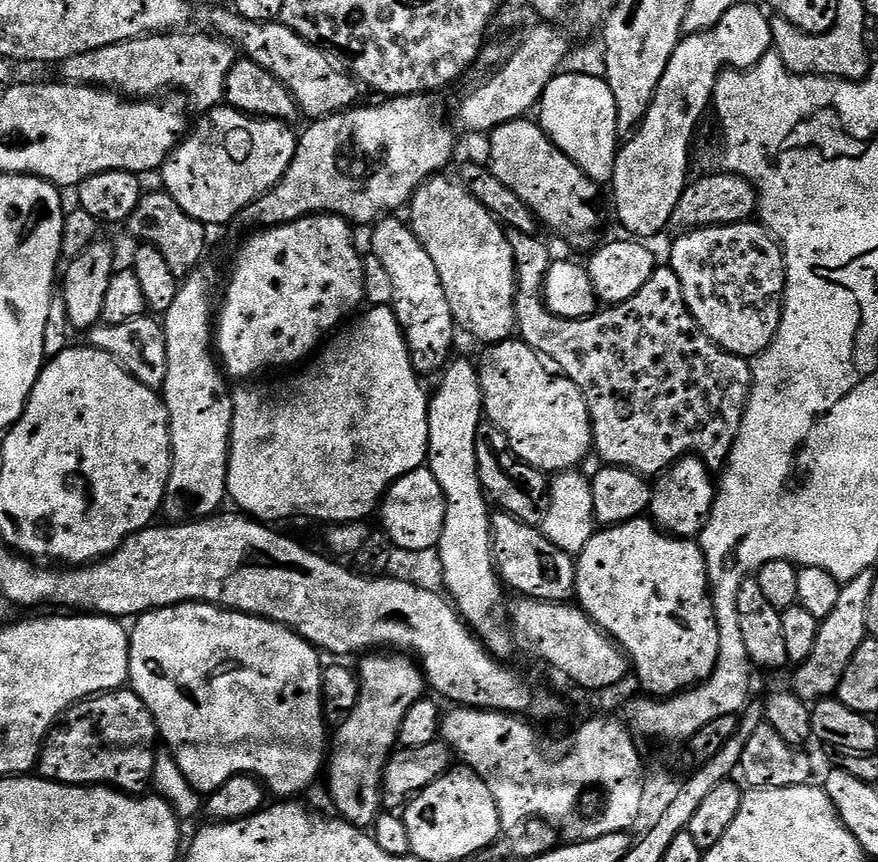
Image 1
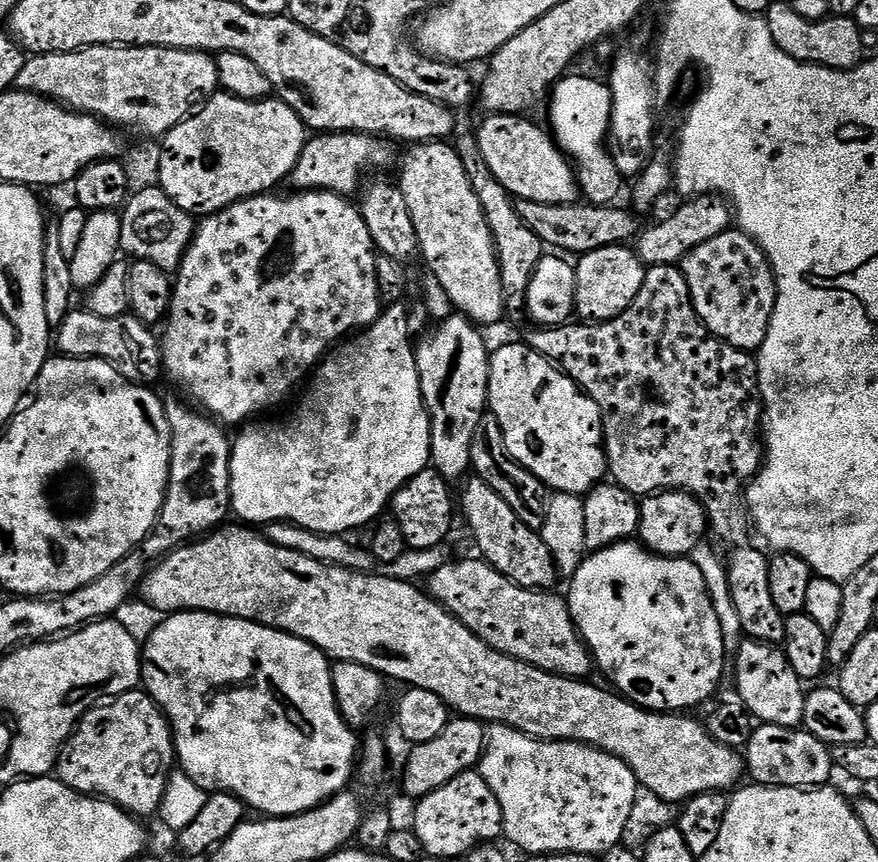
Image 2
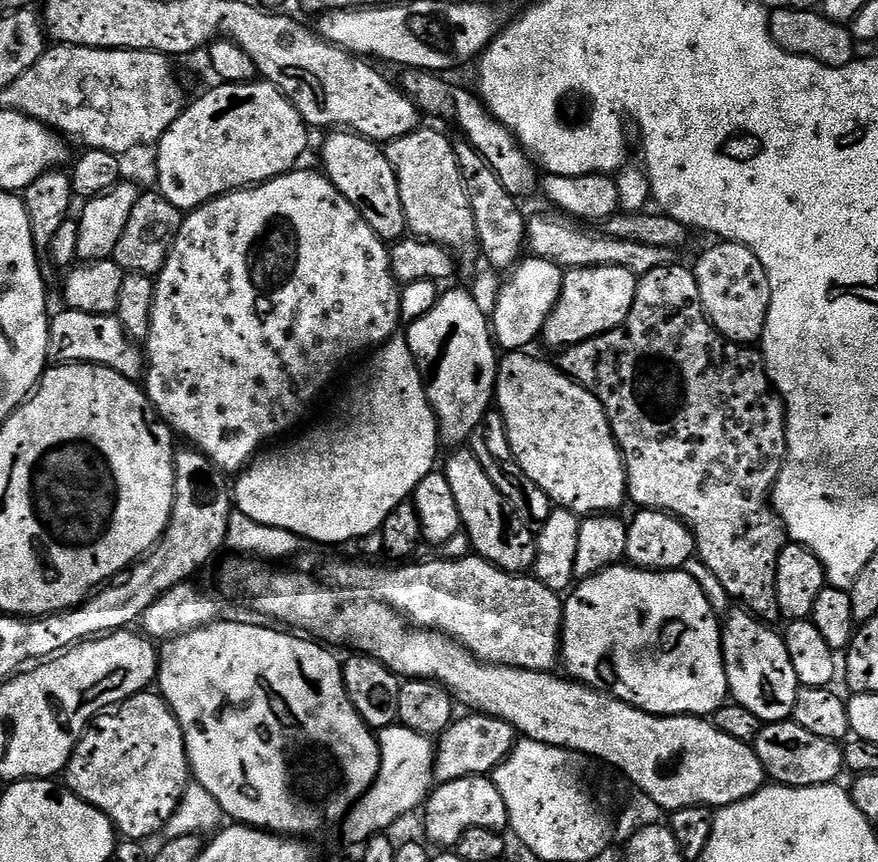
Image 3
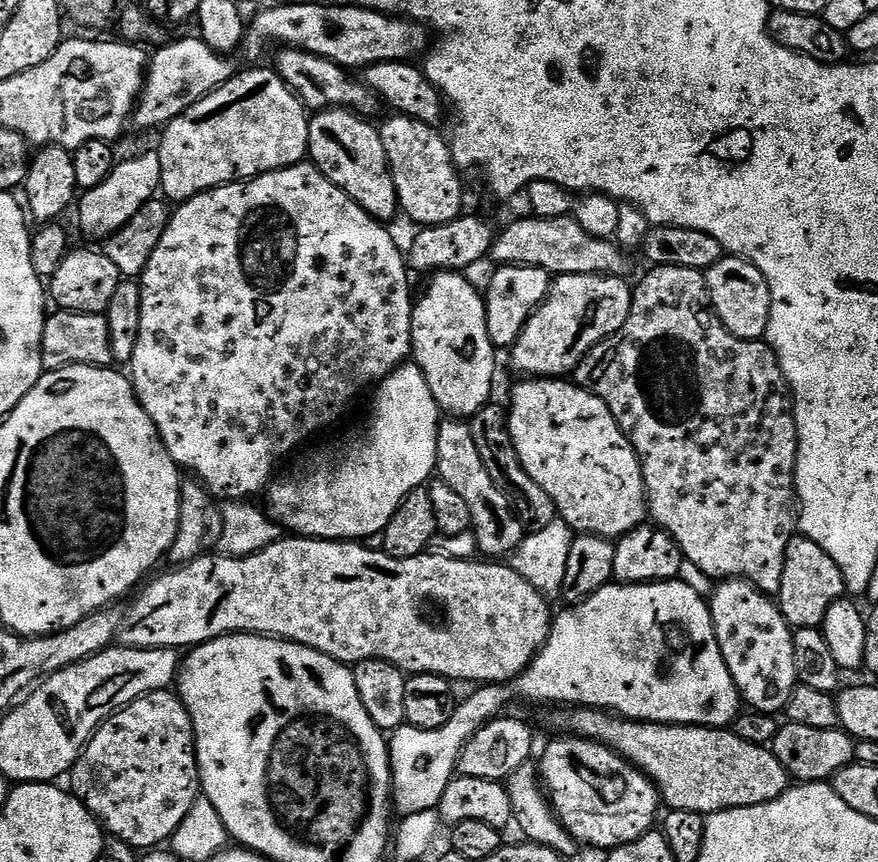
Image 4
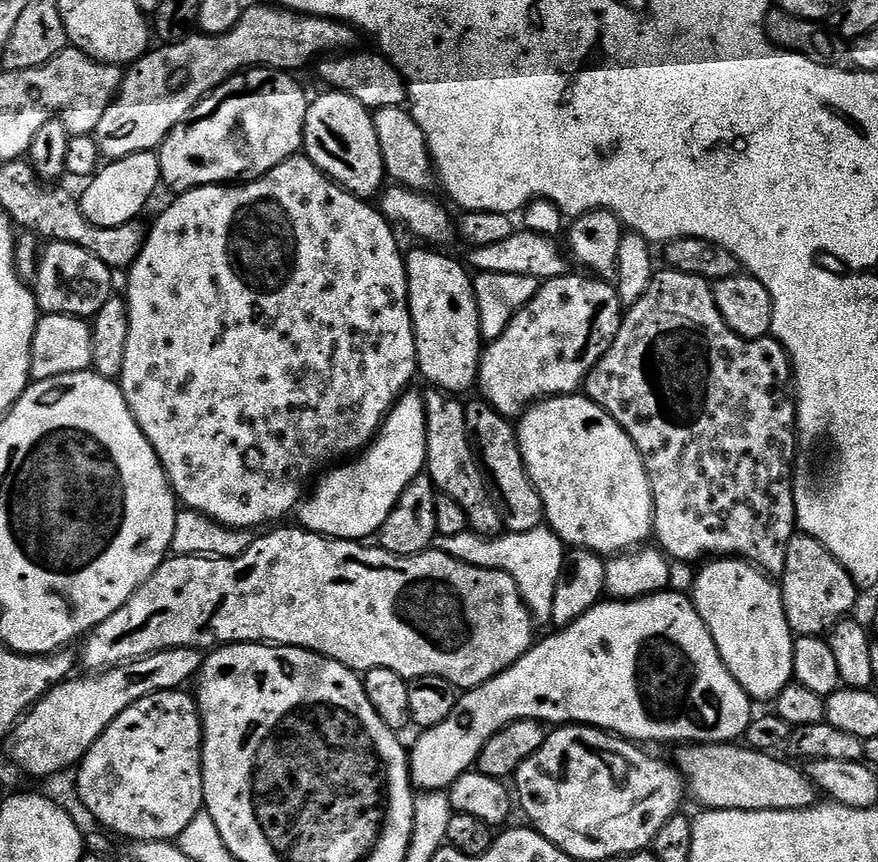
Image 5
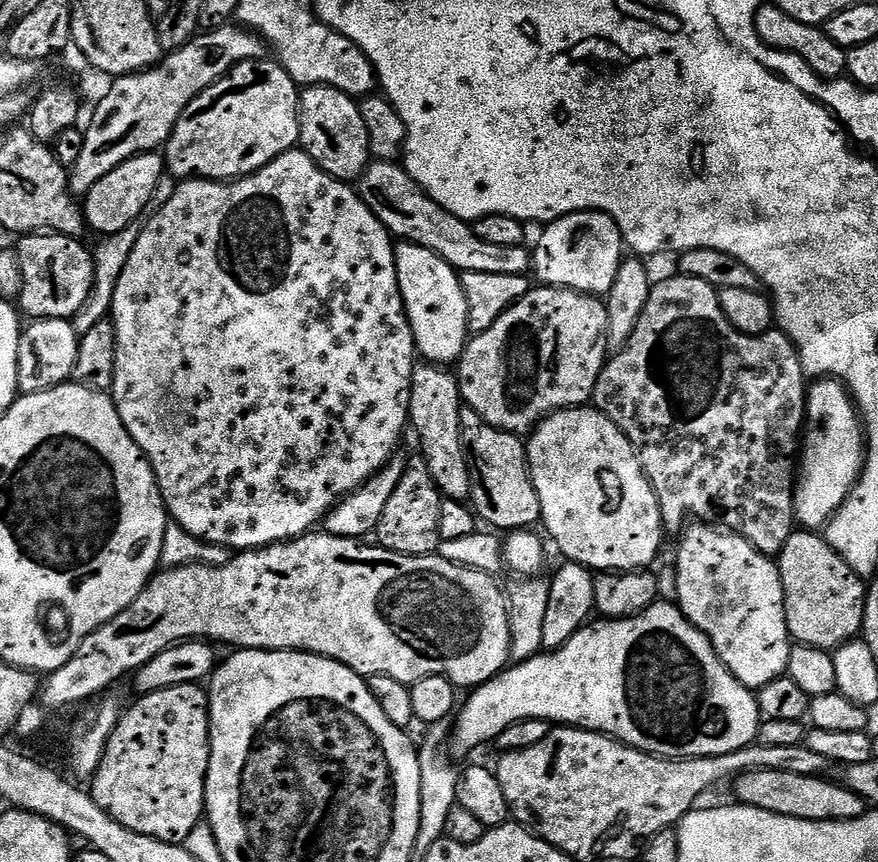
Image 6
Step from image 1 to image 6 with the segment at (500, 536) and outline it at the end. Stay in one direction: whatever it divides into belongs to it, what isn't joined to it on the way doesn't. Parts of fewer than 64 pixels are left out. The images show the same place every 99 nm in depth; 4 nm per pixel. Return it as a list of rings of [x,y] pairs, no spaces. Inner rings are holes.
[[[417,363],[412,369],[412,393],[408,407],[408,419],[411,431],[416,431],[420,439],[419,455],[424,457],[430,470],[430,478],[436,483],[441,497],[449,500],[467,501],[472,495],[470,470],[468,469],[468,453],[464,451],[464,443],[460,437],[460,381],[452,376],[447,367]]]

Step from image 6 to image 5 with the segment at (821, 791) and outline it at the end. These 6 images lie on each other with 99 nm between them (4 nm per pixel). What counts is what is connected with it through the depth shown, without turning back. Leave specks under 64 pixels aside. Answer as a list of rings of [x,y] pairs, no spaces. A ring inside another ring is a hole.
[[[686,744],[675,749],[674,767],[684,777],[686,792],[704,810],[713,812],[785,812],[799,808],[811,808],[817,803],[818,789],[799,767],[787,764],[776,754],[755,752],[754,749],[731,744]]]

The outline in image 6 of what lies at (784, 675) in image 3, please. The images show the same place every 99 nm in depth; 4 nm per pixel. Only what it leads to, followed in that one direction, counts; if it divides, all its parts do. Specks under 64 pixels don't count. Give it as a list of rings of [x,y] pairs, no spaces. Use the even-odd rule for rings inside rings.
[[[703,522],[685,527],[679,540],[680,549],[674,561],[678,574],[678,598],[675,603],[682,614],[699,632],[706,634],[720,661],[740,684],[759,690],[766,686],[766,682],[774,682],[774,678],[785,675],[794,644],[786,626],[779,563],[773,557],[763,556],[754,545],[746,542],[746,538],[737,536],[735,532]]]

